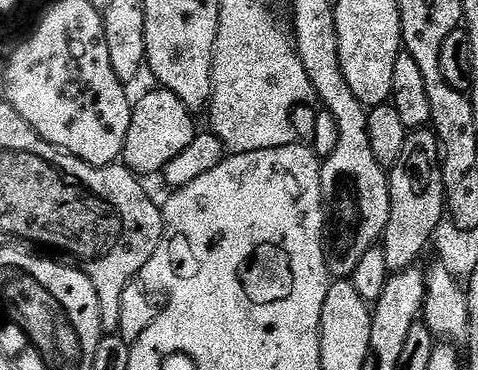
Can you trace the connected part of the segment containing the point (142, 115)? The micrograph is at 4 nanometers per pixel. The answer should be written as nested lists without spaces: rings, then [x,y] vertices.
[[[155,87],[152,93],[147,93],[138,102],[134,102],[129,123],[129,135],[125,135],[125,147],[121,158],[132,173],[162,174],[183,151],[193,143],[197,128],[191,119],[192,112],[186,108],[176,95],[162,87]]]

